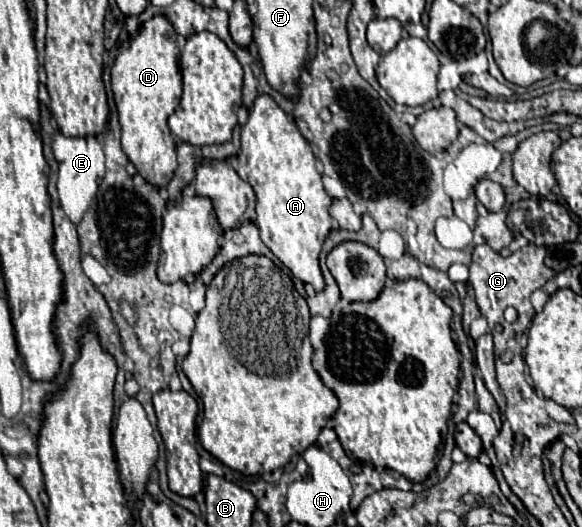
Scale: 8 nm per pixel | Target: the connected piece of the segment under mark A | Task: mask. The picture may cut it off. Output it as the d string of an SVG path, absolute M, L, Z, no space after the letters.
M261 94L255 98L247 122L241 126L241 150L239 150L239 166L237 174L247 180L257 194L257 228L261 232L261 240L265 246L293 272L295 278L311 284L315 290L323 290L325 280L319 268L319 252L323 240L331 230L331 196L323 188L323 176L317 166L317 158L311 150L311 144L303 138L293 118L283 112L277 102L269 94Z

